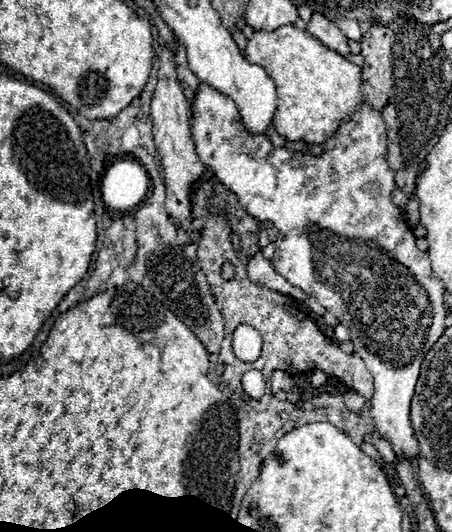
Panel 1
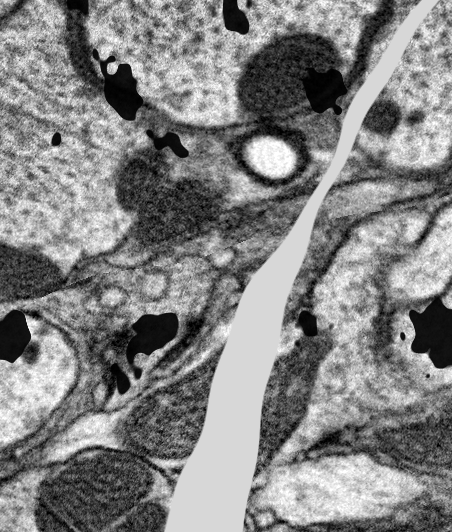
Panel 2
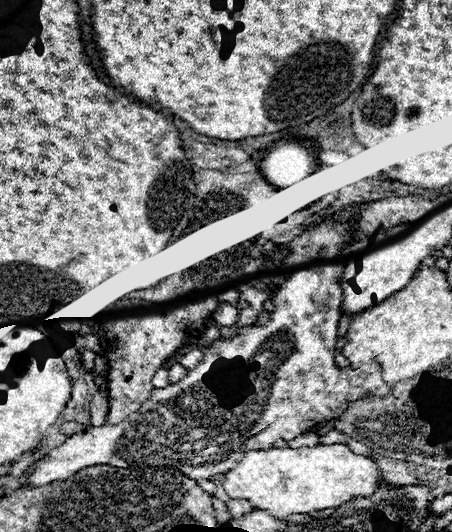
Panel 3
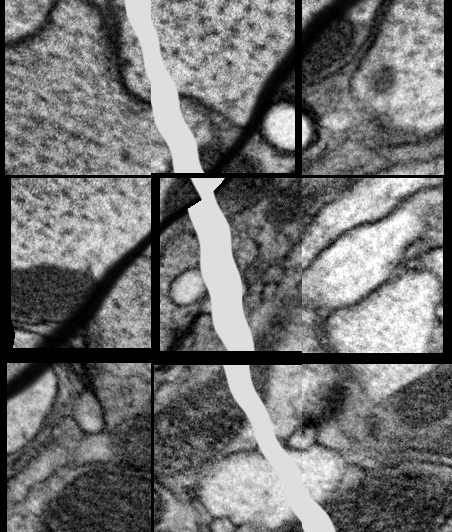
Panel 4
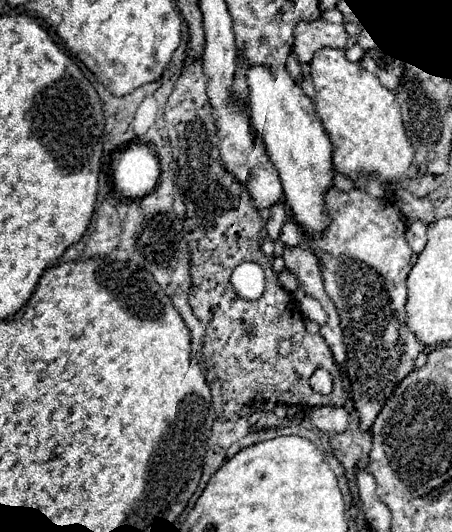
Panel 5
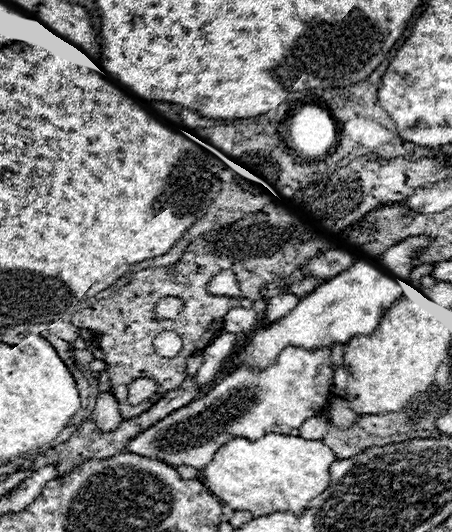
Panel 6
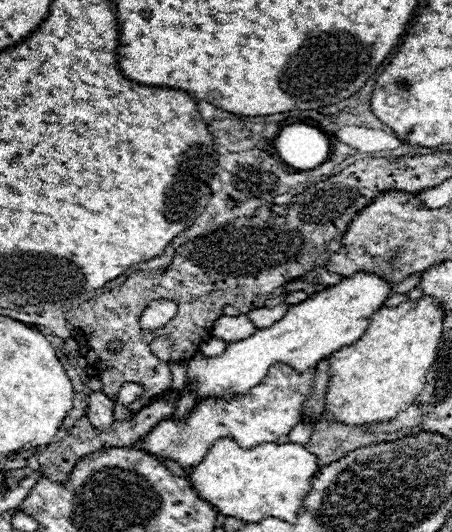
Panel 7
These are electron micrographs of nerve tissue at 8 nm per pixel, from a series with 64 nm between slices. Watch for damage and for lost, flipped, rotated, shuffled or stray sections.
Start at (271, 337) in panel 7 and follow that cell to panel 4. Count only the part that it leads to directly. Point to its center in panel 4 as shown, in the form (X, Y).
(357, 261)

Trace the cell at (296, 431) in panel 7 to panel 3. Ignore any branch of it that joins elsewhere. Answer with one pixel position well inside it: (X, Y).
(309, 438)

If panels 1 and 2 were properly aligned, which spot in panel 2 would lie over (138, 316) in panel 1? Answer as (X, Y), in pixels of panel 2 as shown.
(131, 180)

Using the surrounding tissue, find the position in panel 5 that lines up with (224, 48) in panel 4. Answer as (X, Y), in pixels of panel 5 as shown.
(4, 228)

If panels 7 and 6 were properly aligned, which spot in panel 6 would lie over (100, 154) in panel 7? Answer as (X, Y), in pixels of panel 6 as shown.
(92, 165)

